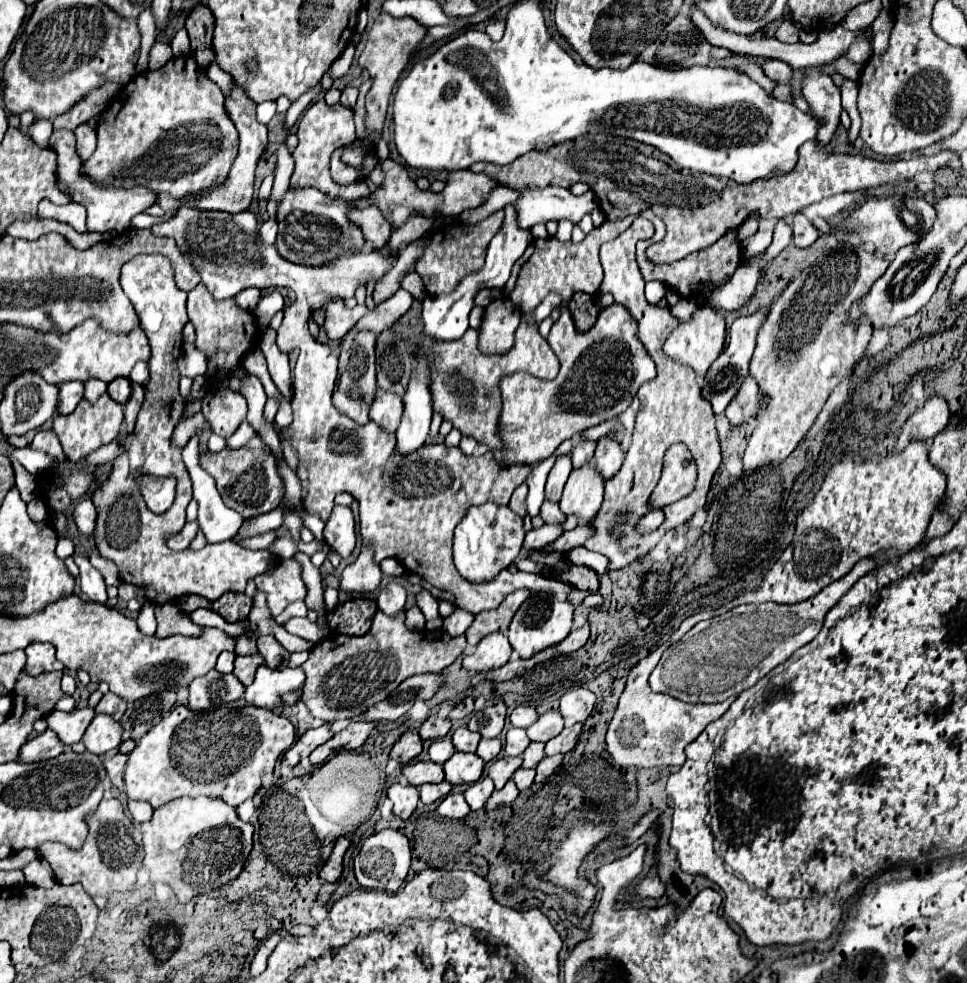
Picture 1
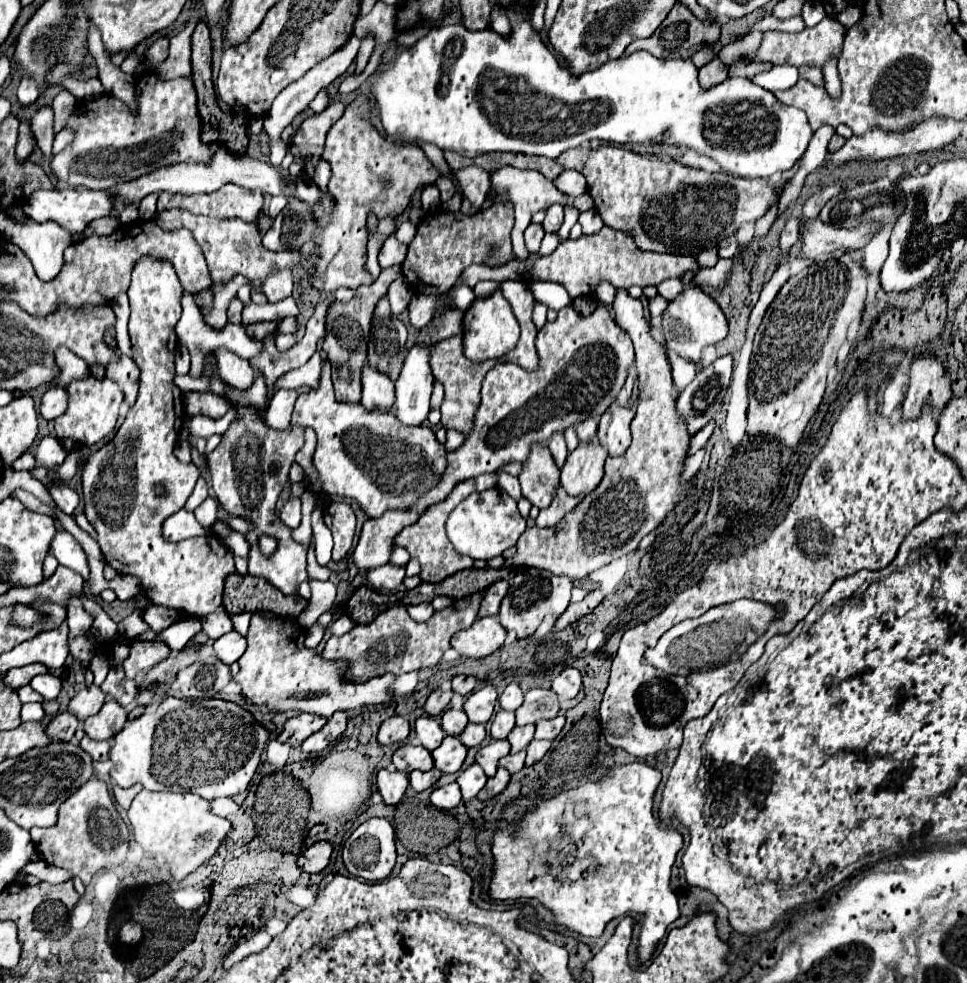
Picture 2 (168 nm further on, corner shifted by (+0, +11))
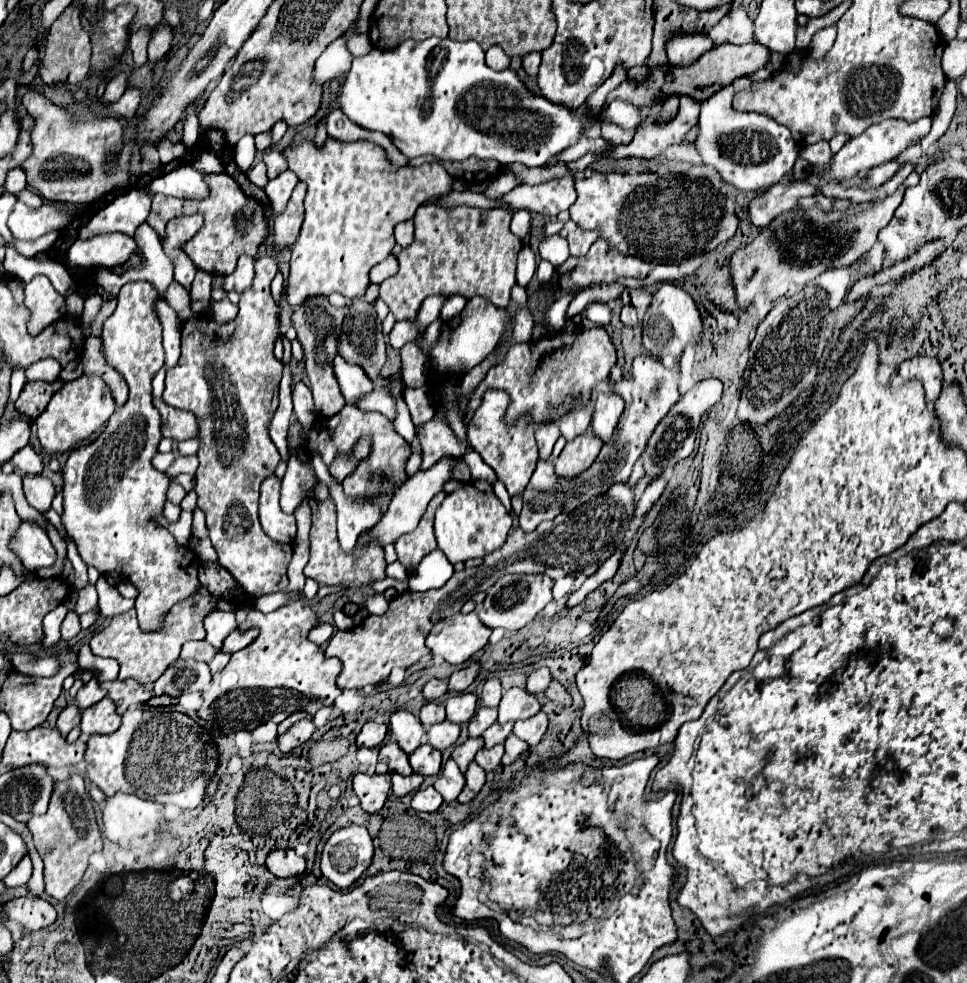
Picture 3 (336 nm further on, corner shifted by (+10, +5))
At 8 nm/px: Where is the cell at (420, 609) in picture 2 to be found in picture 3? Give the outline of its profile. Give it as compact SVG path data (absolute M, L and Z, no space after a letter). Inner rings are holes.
M375 594L365 600L365 608L369 610L369 614L383 614L389 608L389 600L385 600L383 594Z

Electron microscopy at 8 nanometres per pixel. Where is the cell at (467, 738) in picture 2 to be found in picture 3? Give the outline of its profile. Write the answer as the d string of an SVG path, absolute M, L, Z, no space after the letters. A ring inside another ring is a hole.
M443 722L443 724L433 724L431 728L427 728L425 740L437 750L445 750L445 748L457 746L459 734L461 734L461 726L459 724Z

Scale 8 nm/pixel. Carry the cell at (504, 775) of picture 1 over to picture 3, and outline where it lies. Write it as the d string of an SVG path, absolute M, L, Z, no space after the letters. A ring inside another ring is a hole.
M469 738L465 744L459 744L453 752L453 760L459 764L459 768L465 772L469 768L469 764L475 760L475 754L479 752L479 748L483 750L485 740L483 738Z

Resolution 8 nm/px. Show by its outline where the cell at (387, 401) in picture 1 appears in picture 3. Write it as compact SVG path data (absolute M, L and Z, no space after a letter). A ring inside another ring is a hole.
M341 356L335 358L335 376L339 380L343 398L349 404L355 404L355 400L371 394L373 388L375 388L373 382L369 380L369 376L363 372L363 368L345 362Z

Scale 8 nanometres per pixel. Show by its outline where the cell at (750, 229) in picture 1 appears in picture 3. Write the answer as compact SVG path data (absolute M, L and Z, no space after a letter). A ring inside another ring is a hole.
M599 282L599 284L591 284L591 286L585 286L577 292L577 296L573 298L573 302L569 304L569 310L567 310L567 318L583 312L589 304L593 302L609 302L609 300L615 300L615 298L621 298L621 294L625 292L627 288L621 286L621 284L605 284L605 282Z

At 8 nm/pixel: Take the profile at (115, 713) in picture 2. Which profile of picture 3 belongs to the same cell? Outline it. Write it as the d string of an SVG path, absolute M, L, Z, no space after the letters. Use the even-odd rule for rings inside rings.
M111 698L99 700L95 706L81 714L81 736L89 738L93 734L113 734L121 726L121 716L115 712Z

